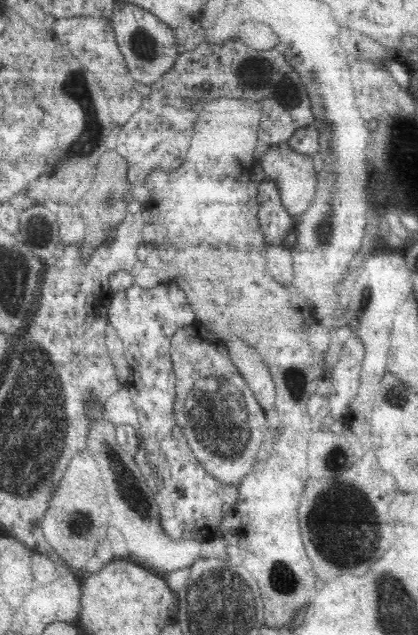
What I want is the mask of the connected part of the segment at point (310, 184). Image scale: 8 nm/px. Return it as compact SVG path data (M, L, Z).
M282 145L262 147L256 157L266 173L268 182L276 185L280 200L290 216L301 216L308 210L317 193L318 175L311 155L303 155Z

